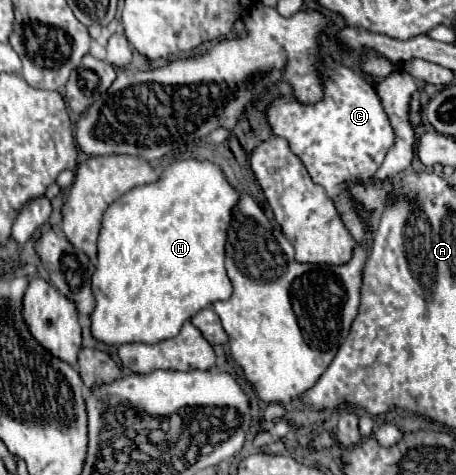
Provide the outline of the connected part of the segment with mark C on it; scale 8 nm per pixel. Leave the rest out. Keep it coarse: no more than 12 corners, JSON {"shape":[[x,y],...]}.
{"shape":[[325,61],[325,97],[267,109],[357,243],[347,197],[395,133],[363,75]]}

